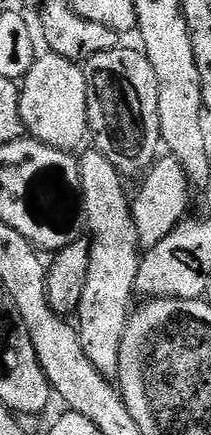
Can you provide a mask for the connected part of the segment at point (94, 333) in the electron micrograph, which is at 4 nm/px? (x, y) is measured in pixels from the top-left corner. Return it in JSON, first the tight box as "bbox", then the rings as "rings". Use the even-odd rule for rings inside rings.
{"bbox":[76,149,140,376],"rings":[[[97,149],[83,150],[78,159],[82,185],[82,210],[88,224],[88,235],[94,240],[88,243],[90,260],[88,277],[84,281],[84,293],[78,302],[76,330],[84,353],[101,375],[113,376],[120,361],[120,341],[124,341],[124,329],[132,314],[130,302],[136,299],[134,286],[138,272],[140,248],[134,224],[134,208],[131,196],[126,196],[123,175],[118,172]]]}

